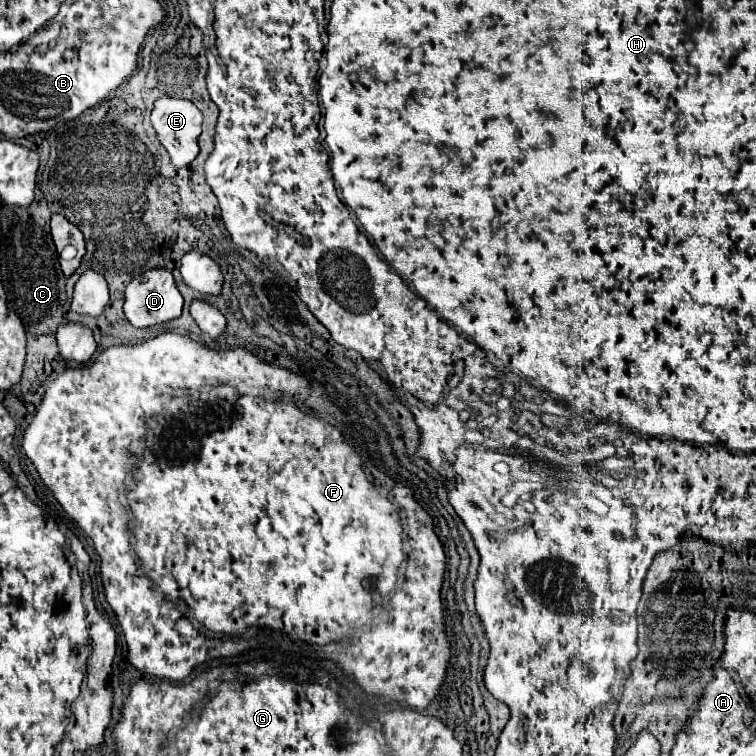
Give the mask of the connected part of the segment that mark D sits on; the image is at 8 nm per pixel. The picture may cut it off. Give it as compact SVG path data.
M154 268L154 270L146 270L144 274L140 274L138 278L134 278L128 286L126 286L126 302L124 302L124 314L128 318L128 322L136 328L150 328L156 324L164 324L170 322L174 318L178 318L182 314L182 294L178 292L174 278L168 270L164 268Z

